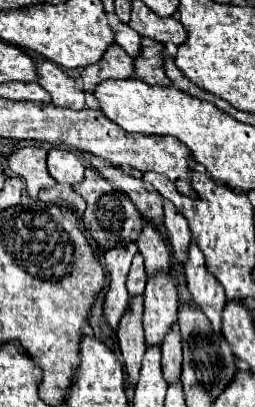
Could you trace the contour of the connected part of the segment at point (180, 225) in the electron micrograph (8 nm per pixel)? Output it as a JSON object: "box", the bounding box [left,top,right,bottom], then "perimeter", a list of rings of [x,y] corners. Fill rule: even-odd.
{"box":[163,199,191,263],"perimeter":[[[167,199],[163,201],[163,209],[165,209],[165,227],[167,227],[167,235],[169,235],[169,243],[175,251],[175,257],[185,263],[187,261],[187,249],[191,243],[191,231],[187,225],[187,219],[175,211],[173,203],[169,203]]]}

